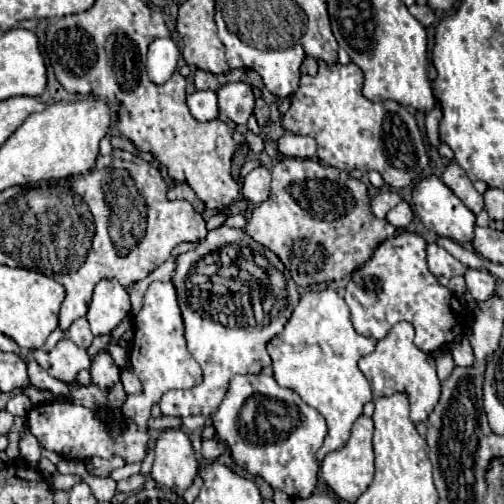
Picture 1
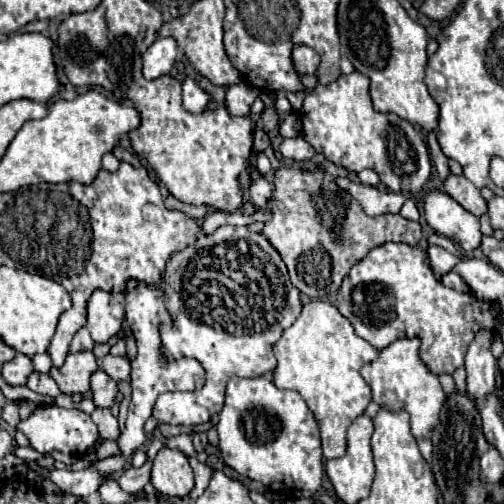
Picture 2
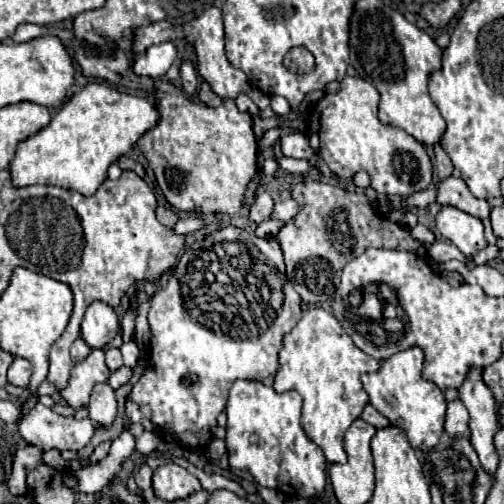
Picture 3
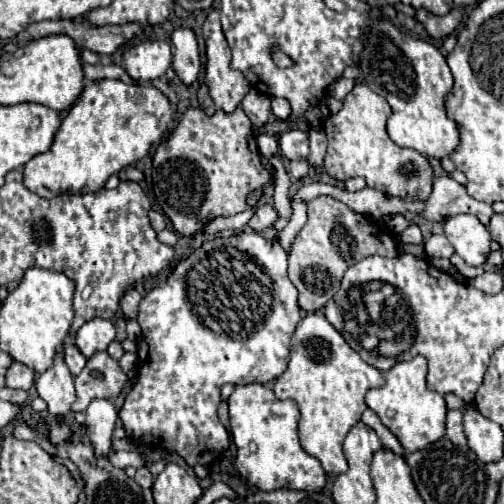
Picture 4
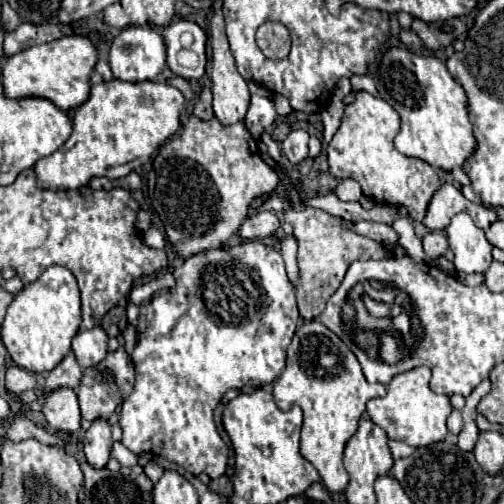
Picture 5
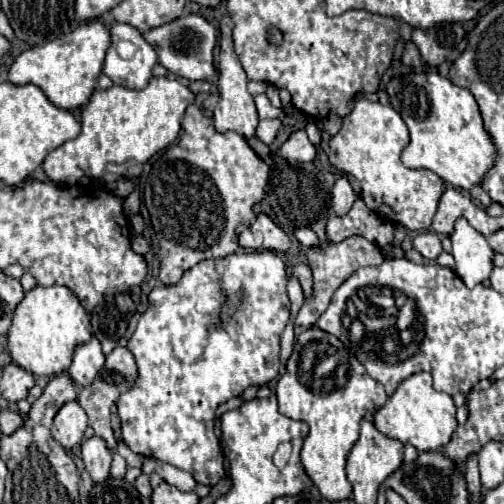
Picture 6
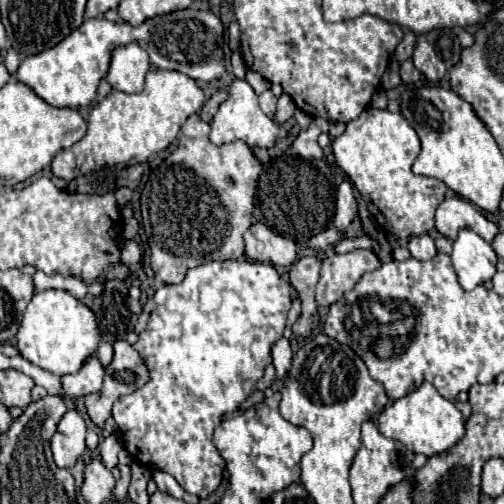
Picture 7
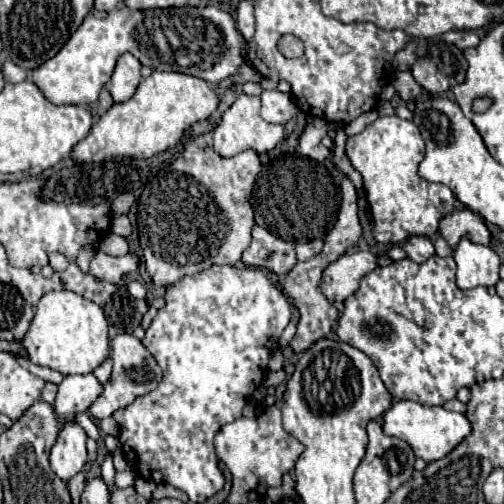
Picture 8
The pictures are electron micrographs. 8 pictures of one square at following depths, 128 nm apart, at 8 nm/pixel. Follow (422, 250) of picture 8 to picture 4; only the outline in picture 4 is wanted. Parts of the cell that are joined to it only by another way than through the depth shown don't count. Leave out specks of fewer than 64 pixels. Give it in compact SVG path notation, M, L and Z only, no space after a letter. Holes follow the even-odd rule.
M434 234L434 236L430 236L430 240L424 242L424 246L426 246L426 254L430 258L450 258L454 254L454 248L446 236Z

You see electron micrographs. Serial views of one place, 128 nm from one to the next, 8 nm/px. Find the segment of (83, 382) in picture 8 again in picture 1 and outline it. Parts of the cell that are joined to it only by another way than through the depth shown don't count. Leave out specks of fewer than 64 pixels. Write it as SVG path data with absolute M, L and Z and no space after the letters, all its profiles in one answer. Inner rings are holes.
M100 280L88 306L88 322L94 336L110 334L130 312L130 298L118 280Z

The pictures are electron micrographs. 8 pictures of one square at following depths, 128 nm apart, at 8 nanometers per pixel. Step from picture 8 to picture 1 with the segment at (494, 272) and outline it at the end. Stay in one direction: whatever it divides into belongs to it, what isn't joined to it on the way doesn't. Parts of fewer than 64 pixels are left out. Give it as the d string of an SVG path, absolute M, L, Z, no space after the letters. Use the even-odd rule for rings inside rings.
M432 174L432 176L420 180L414 186L414 190L412 190L412 208L430 232L434 232L438 236L444 236L444 238L452 238L460 244L472 242L476 216L462 204L462 200L438 176Z

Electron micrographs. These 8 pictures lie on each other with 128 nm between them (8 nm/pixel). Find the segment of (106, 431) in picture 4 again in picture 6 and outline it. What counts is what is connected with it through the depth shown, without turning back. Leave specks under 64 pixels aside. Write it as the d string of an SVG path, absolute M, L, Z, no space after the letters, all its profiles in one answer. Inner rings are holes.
M98 436L82 440L82 460L94 482L104 482L110 474L112 452Z

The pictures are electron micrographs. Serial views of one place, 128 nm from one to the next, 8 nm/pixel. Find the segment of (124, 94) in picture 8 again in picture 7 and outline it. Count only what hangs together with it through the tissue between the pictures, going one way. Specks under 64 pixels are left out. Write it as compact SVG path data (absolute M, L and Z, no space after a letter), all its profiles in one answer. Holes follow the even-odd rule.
M136 42L118 46L112 52L110 68L106 80L112 84L114 90L134 94L144 88L144 76L150 68L148 54Z

